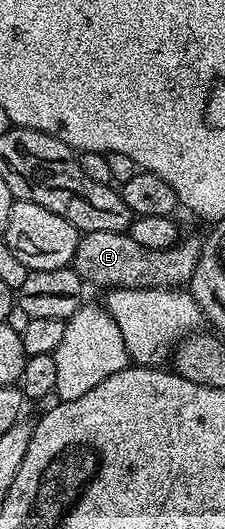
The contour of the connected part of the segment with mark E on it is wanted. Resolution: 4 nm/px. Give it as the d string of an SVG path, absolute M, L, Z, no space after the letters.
M124 232L84 233L75 250L71 265L86 285L94 284L100 290L114 288L176 288L188 285L199 262L201 240L189 236L165 250L147 250L135 238Z

